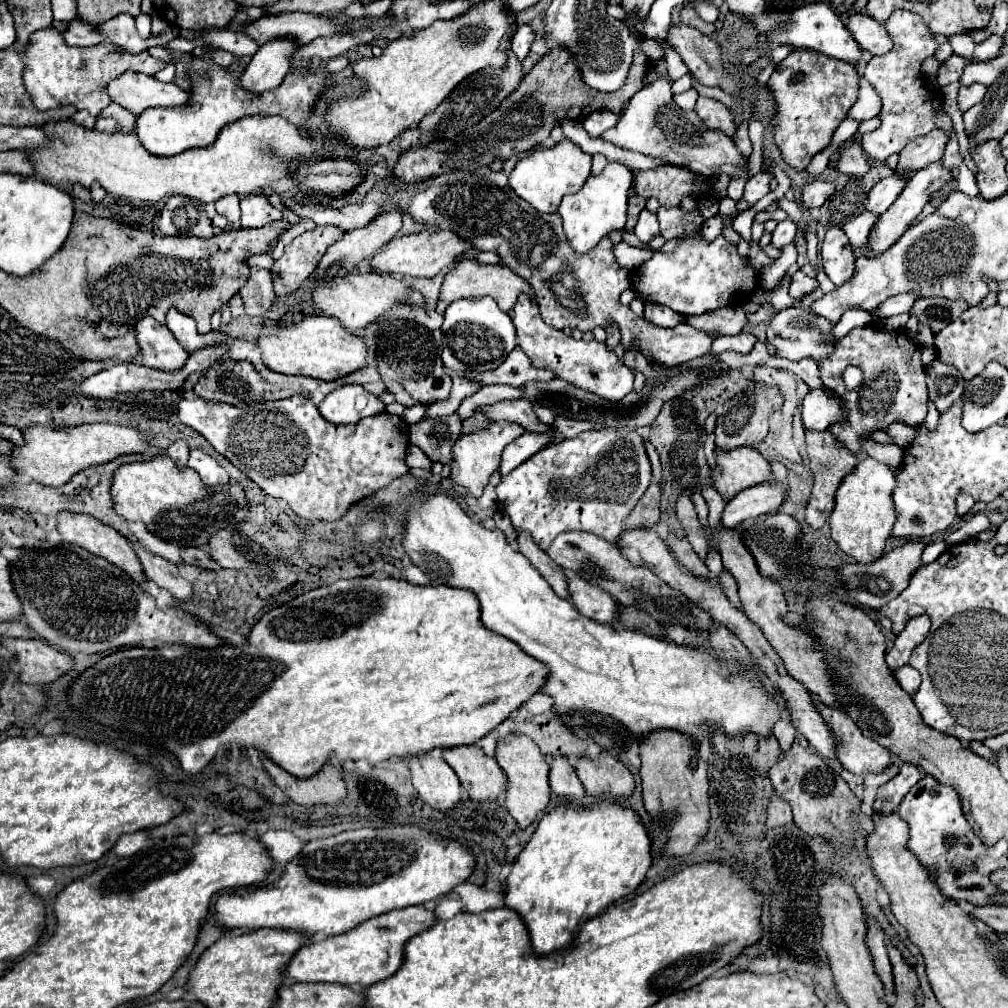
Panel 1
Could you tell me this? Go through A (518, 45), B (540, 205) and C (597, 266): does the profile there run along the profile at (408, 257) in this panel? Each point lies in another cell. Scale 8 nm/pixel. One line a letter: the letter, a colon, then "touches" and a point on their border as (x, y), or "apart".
A: apart
B: apart
C: touches (457, 234)

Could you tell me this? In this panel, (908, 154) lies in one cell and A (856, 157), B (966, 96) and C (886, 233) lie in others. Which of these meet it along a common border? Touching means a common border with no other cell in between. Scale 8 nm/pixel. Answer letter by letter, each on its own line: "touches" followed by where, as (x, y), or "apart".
A: apart
B: apart
C: touches (923, 167)

